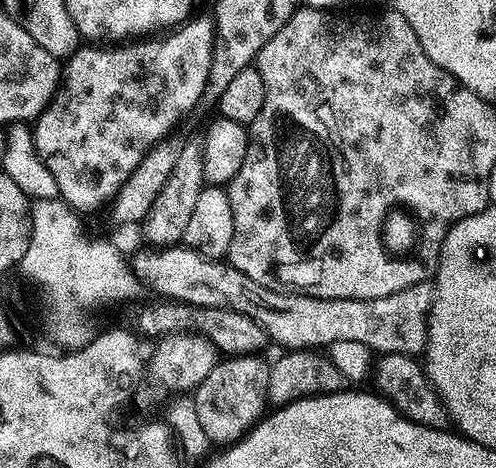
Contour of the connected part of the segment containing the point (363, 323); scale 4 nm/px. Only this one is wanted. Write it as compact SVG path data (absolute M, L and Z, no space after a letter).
M186 245L139 251L129 267L144 288L177 303L202 307L228 307L251 317L267 330L283 349L327 349L333 341L361 341L370 351L383 355L419 357L427 349L427 320L435 303L430 282L377 299L314 299L283 289L262 287L245 277L230 262L207 259Z

